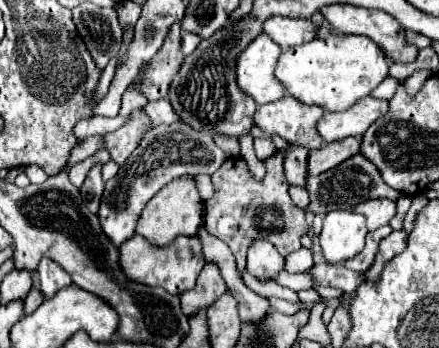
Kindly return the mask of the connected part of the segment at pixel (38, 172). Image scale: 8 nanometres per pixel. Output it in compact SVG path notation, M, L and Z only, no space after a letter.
M28 165L26 167L26 175L28 175L30 183L34 183L34 185L40 185L40 183L44 183L48 179L46 171L42 167L38 167L38 165Z

